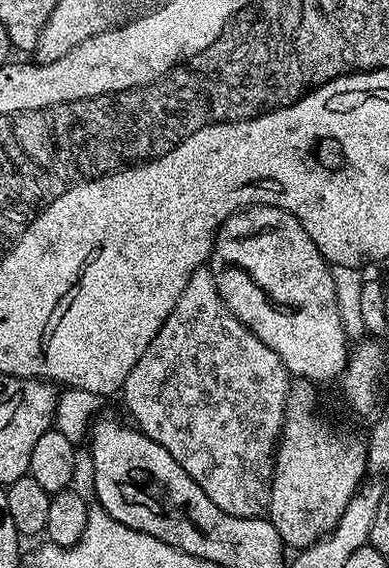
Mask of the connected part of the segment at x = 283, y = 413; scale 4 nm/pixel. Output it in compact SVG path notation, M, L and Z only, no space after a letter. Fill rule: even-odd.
M207 269L195 271L189 285L177 297L173 313L165 317L165 325L149 341L149 349L141 353L141 361L133 365L133 373L125 381L121 399L127 402L134 426L157 445L173 453L173 461L205 489L205 497L217 509L233 517L254 519L268 510L271 502L271 477L275 474L275 452L283 421L287 417L287 394L291 392L293 376L287 366L258 339L221 301L215 276Z

